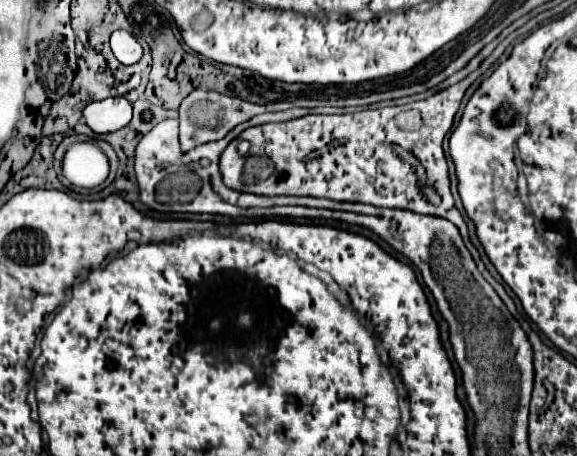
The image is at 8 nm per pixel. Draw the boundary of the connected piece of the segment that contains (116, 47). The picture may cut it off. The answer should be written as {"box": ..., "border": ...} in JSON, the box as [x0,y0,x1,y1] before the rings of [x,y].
{"box":[110,31,142,65],"border":[[[114,31],[110,37],[110,45],[116,59],[124,65],[134,65],[142,59],[142,47],[128,31]]]}

